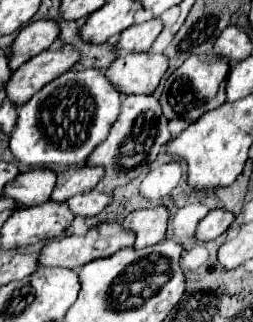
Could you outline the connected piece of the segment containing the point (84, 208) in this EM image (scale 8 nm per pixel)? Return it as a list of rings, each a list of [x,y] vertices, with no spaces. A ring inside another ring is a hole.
[[[97,189],[89,191],[89,193],[83,193],[83,195],[77,195],[77,197],[71,197],[69,201],[65,201],[69,211],[75,215],[75,217],[93,217],[97,213],[101,213],[107,203],[109,203],[109,195],[107,193],[97,193]]]

